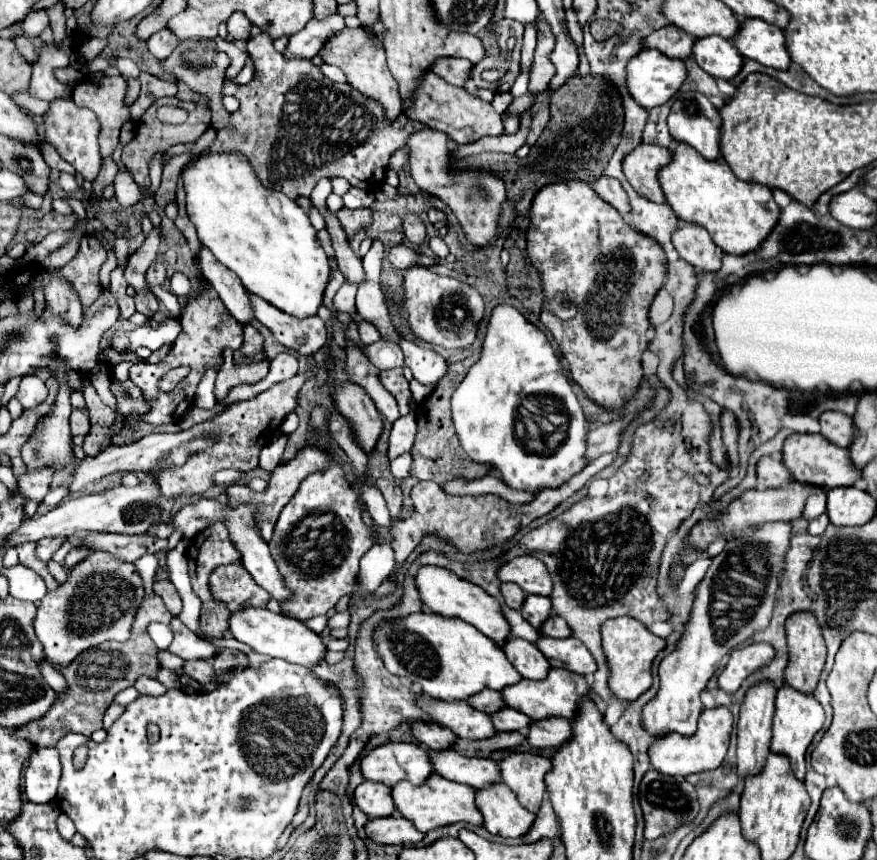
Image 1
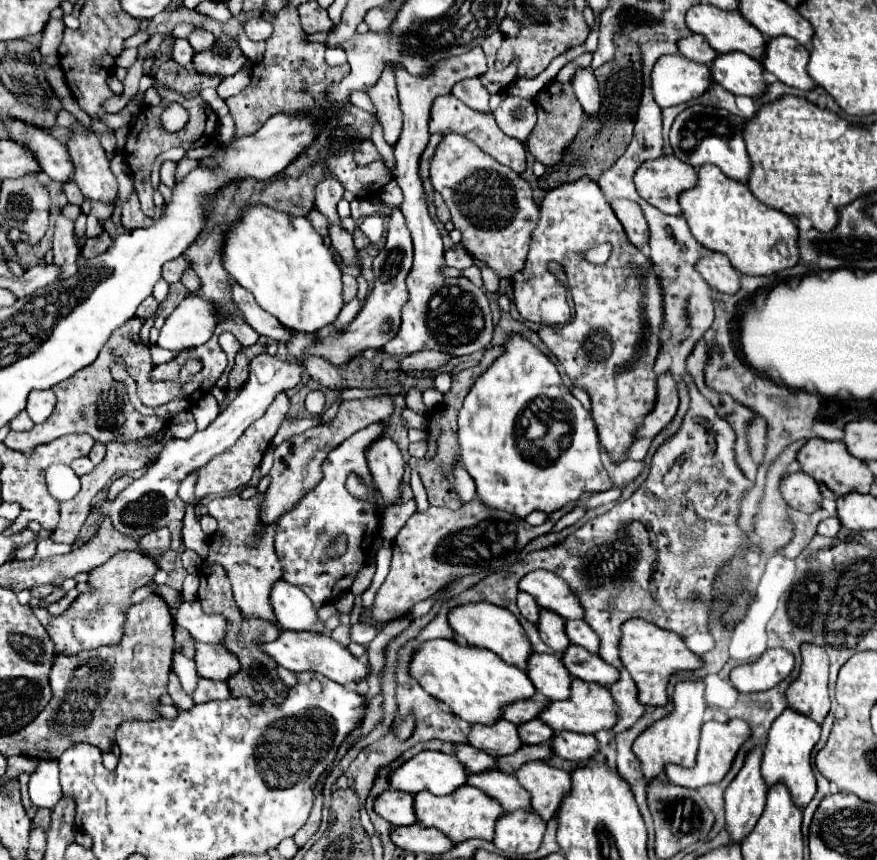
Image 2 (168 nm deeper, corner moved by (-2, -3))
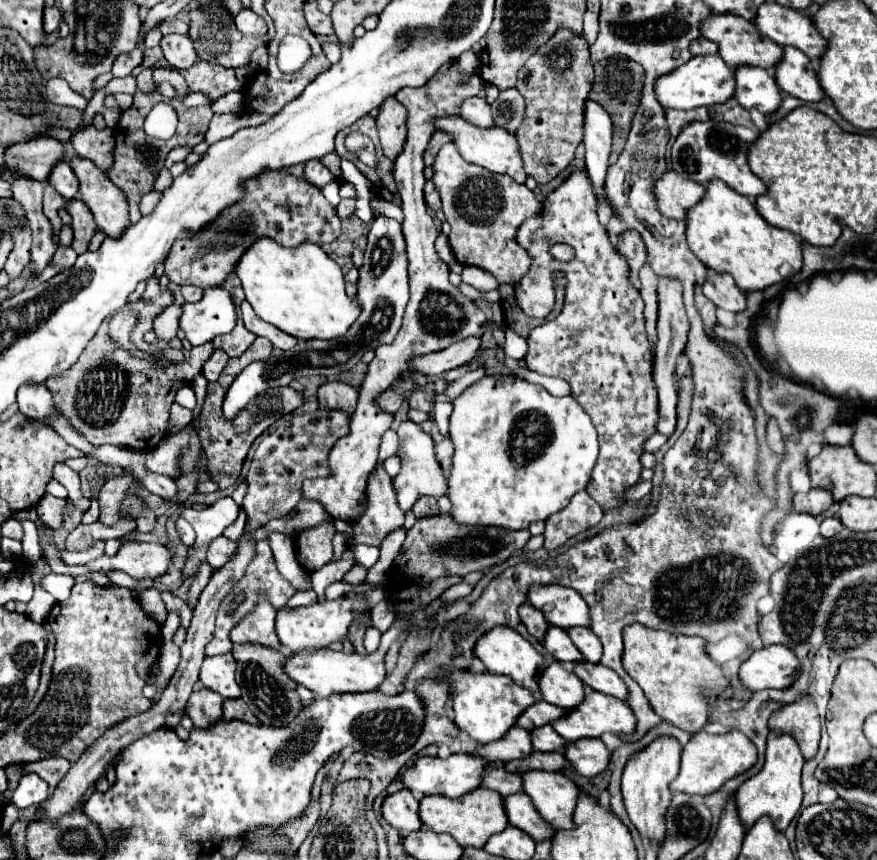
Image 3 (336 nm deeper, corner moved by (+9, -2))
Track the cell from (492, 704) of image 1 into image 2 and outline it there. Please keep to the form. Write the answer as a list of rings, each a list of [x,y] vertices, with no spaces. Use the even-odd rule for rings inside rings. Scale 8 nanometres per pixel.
[[[536,694],[532,700],[522,700],[504,708],[504,718],[514,724],[524,724],[540,716],[540,712],[548,706],[548,700],[542,694]]]

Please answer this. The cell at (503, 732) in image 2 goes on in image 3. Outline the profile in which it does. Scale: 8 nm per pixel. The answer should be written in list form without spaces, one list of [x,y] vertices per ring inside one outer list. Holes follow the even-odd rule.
[[[511,727],[505,737],[497,741],[489,741],[483,745],[477,745],[477,755],[485,757],[491,763],[507,763],[513,759],[525,757],[525,753],[531,753],[533,745],[529,745],[529,731],[521,727]]]

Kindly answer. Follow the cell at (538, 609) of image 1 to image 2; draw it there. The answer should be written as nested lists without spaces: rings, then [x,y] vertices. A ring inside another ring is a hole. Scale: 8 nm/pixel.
[[[540,610],[540,622],[538,622],[538,630],[540,630],[540,638],[556,650],[556,656],[562,658],[566,648],[570,646],[568,636],[564,634],[564,618],[558,618],[558,614],[550,612],[550,610]]]

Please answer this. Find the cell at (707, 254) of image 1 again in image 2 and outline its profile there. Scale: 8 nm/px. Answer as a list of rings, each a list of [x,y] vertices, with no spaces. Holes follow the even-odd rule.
[[[704,250],[700,262],[696,264],[698,272],[702,274],[702,278],[716,288],[718,292],[724,294],[736,294],[740,290],[740,278],[736,268],[728,262],[728,258],[720,252],[710,252]]]

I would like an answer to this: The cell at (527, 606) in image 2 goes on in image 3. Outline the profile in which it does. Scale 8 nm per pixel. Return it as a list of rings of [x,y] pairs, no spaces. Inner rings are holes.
[[[523,603],[523,605],[519,607],[519,617],[521,617],[523,625],[527,627],[527,631],[529,631],[535,639],[541,641],[543,635],[545,635],[545,629],[547,629],[547,621],[545,621],[543,613],[539,613],[539,609],[535,609],[533,605]]]

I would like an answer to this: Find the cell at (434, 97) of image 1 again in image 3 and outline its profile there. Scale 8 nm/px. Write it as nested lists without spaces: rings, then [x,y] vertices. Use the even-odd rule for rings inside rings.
[[[449,115],[449,117],[437,117],[435,119],[435,127],[439,131],[445,131],[451,135],[453,139],[453,145],[457,147],[457,151],[461,153],[461,157],[469,163],[477,163],[477,165],[483,165],[487,167],[489,171],[495,171],[495,173],[505,173],[509,177],[513,177],[517,183],[525,183],[525,169],[523,169],[523,161],[521,161],[521,153],[519,153],[519,145],[517,145],[517,139],[515,135],[507,133],[505,129],[501,127],[489,127],[489,129],[483,129],[483,127],[477,127],[477,125],[471,125],[467,123],[465,119],[457,117],[457,115]]]

